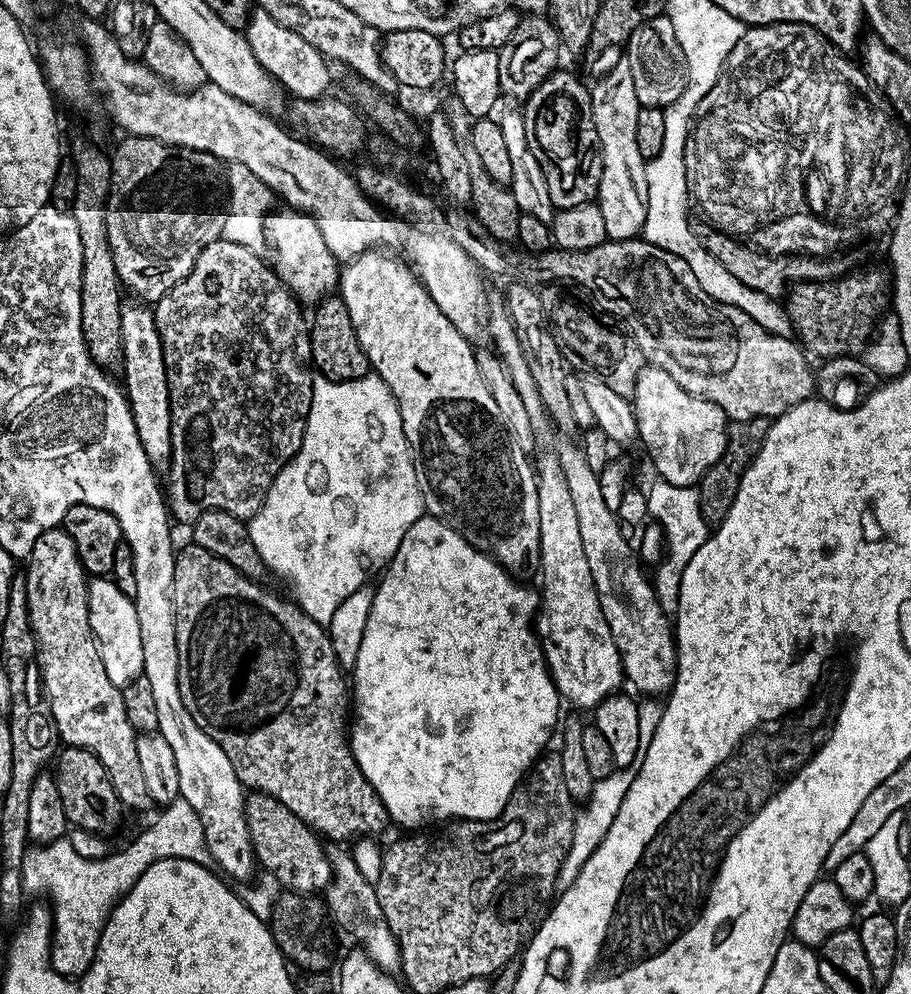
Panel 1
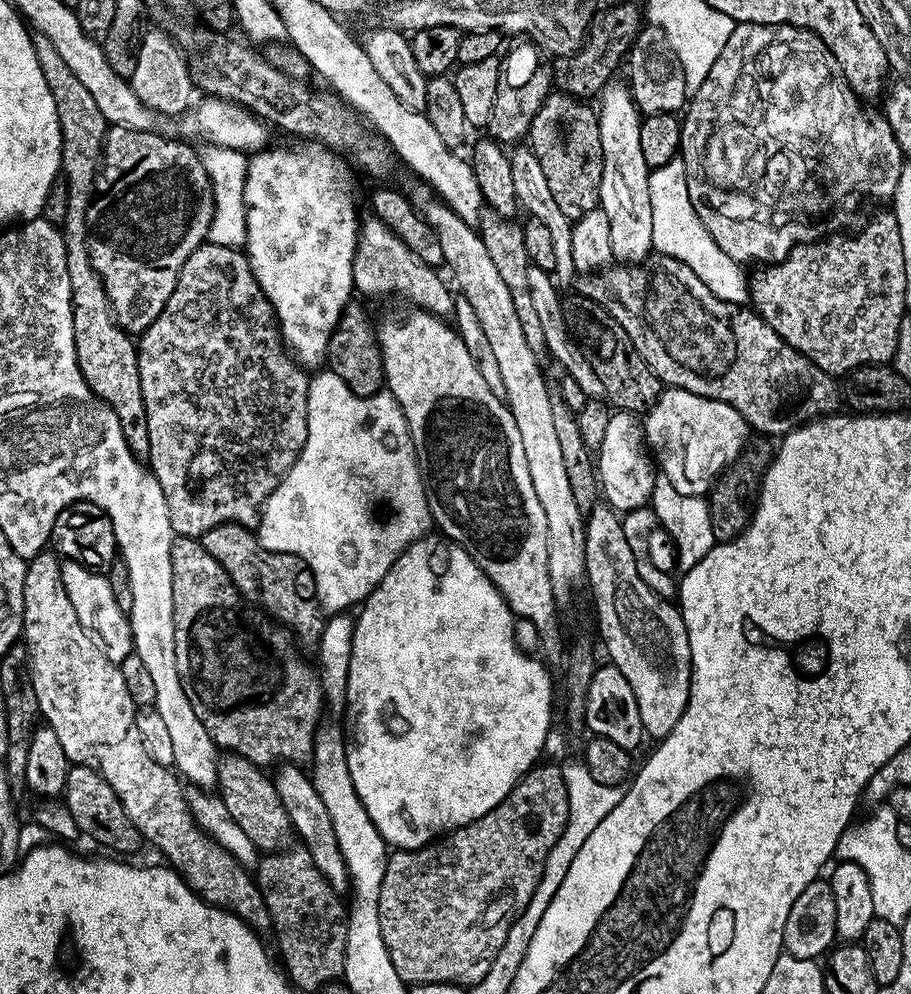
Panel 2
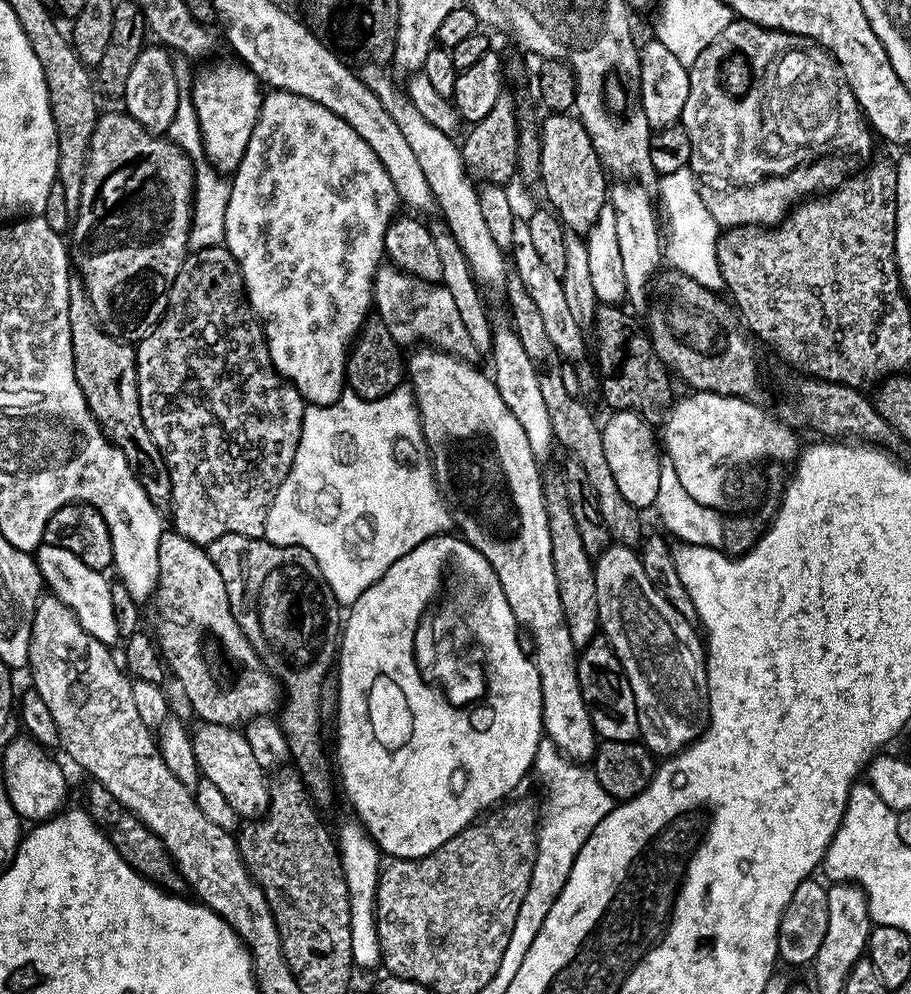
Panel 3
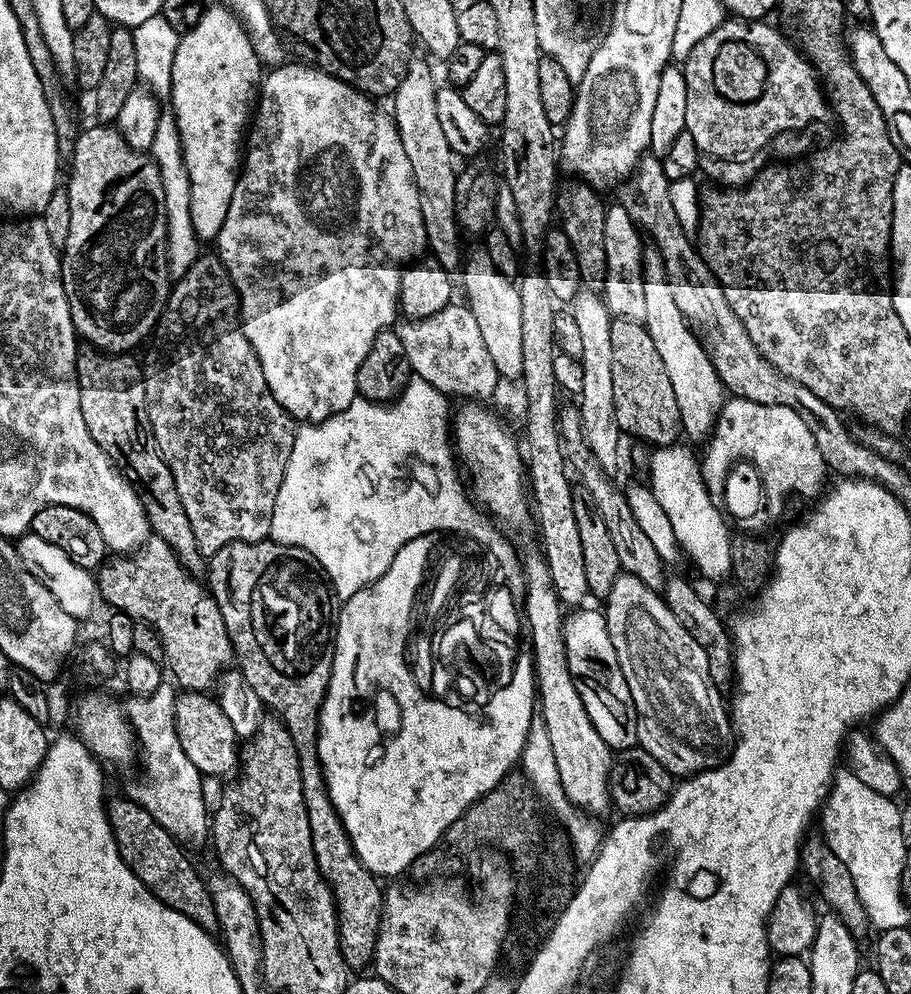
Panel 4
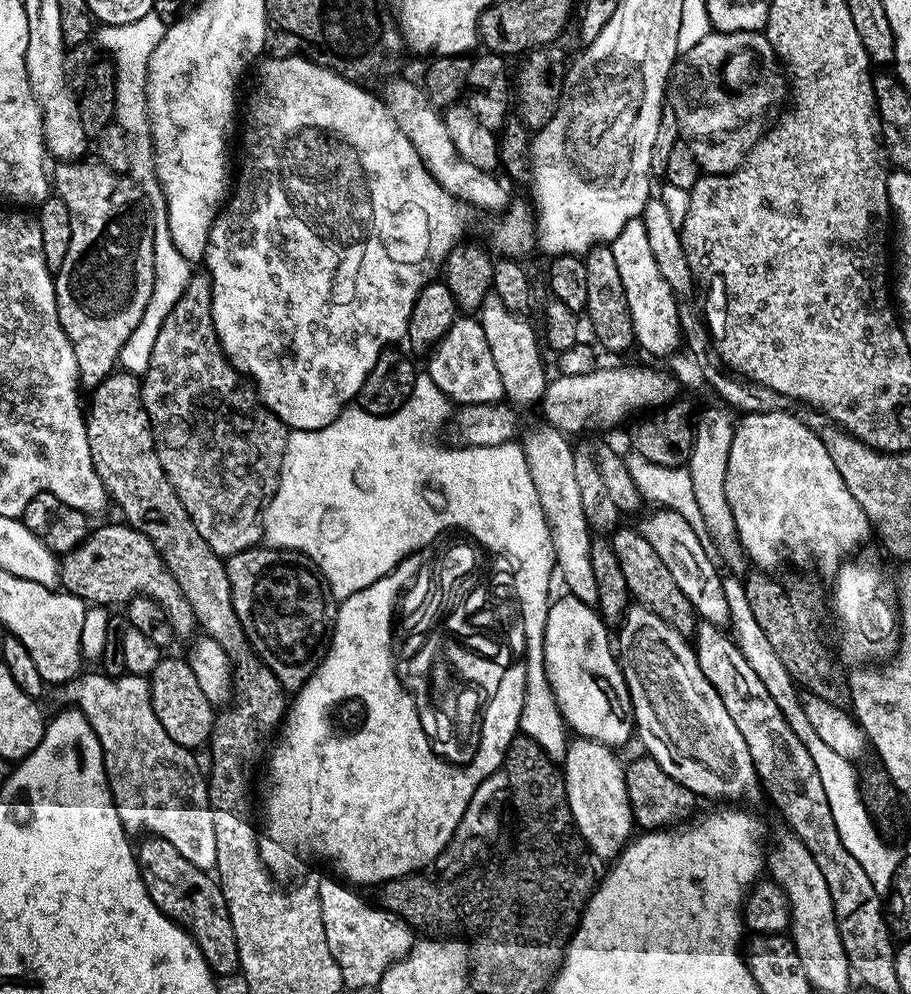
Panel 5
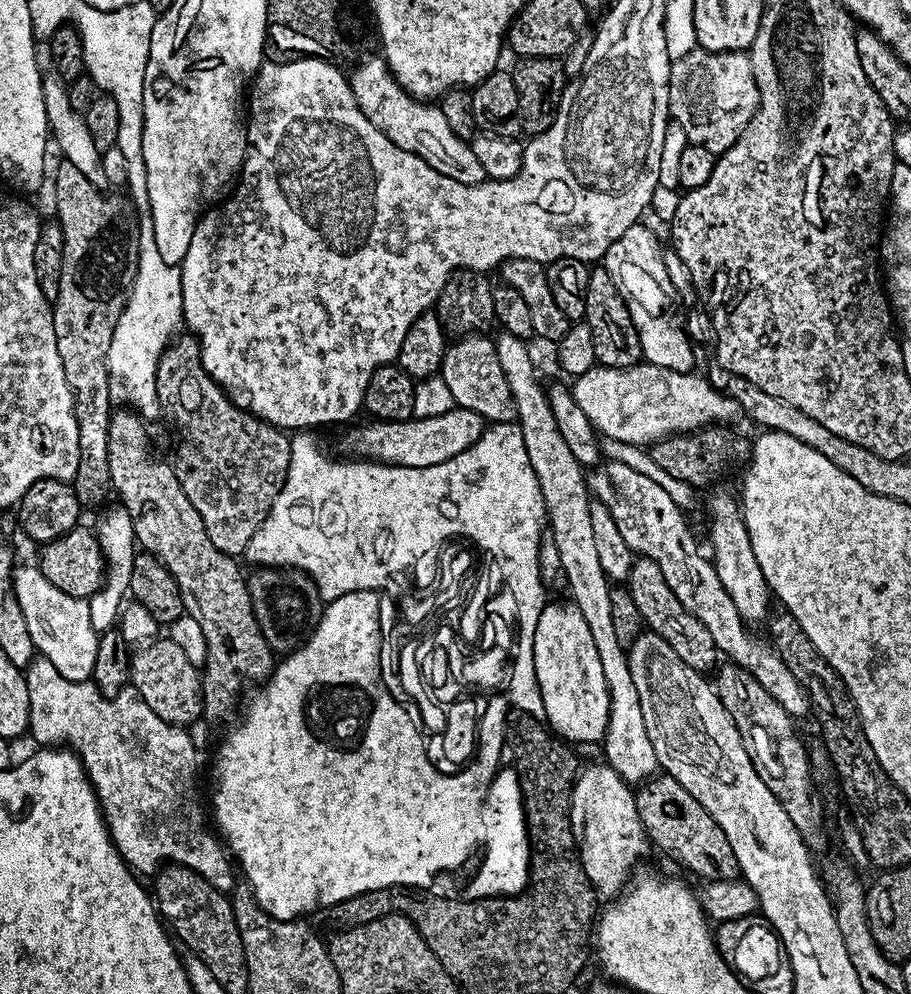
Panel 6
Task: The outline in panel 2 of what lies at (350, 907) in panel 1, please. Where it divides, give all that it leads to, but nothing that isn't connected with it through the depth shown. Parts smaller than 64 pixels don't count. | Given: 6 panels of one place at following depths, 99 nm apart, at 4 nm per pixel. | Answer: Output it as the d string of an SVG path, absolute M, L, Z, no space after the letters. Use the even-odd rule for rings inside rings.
M281 763L273 773L273 784L278 790L278 796L282 800L283 808L287 812L291 829L300 836L299 840L303 847L311 854L315 865L325 878L330 882L331 888L338 894L344 894L351 887L351 880L344 861L342 861L341 850L338 849L338 840L335 837L334 826L331 825L330 814L326 806L319 798L318 792L314 790L311 777L299 766Z

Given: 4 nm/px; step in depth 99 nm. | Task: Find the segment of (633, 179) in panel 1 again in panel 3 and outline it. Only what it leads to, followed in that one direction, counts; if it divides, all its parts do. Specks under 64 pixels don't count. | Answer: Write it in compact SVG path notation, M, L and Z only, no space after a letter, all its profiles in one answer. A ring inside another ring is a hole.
M616 182L610 188L610 202L618 218L618 250L622 253L622 270L626 273L627 299L636 304L643 300L645 303L650 296L650 285L662 268L662 224L653 197L639 182Z

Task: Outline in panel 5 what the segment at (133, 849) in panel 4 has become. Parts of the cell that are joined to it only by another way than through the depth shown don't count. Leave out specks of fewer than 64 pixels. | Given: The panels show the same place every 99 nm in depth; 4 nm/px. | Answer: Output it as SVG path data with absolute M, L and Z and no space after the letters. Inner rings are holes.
M160 836L141 840L144 841L138 844L140 877L144 879L154 906L192 935L192 940L198 950L202 950L209 968L217 977L237 975L240 972L238 942L234 938L234 926L230 922L219 881L211 873L199 870L194 862L186 862L186 858L182 858L168 840Z

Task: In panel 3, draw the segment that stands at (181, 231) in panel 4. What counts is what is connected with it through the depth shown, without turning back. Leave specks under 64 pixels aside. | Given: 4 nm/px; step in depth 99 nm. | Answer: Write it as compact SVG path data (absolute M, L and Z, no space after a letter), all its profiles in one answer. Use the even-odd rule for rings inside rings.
M191 98L181 99L166 136L173 144L178 145L181 150L188 153L188 158L192 161L192 170L196 177L196 187L192 190L192 229L188 235L188 247L192 250L215 248L222 240L222 226L226 222L230 184L221 173L217 172L216 167L204 155L204 143L200 137L198 114L194 110L194 102Z

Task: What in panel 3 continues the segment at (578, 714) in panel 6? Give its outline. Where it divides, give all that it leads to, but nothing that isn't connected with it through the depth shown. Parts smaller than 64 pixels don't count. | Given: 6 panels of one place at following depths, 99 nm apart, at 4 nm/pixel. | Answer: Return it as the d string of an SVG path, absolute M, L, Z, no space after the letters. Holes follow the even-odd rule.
M603 638L592 640L579 653L576 669L582 698L597 733L605 740L635 741L640 736L640 723L638 706L634 702L634 690L630 690L630 682L620 659L616 657L616 652L608 645L608 641Z

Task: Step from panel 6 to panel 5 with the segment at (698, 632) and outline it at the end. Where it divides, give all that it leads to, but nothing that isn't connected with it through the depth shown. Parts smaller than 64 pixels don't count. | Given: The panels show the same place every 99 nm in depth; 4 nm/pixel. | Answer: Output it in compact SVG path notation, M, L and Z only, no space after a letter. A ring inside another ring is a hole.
M620 526L611 533L610 539L614 554L618 554L618 563L622 565L622 574L626 574L626 586L631 599L641 608L649 608L658 618L667 620L686 638L691 637L691 632L698 625L696 611L692 609L692 603L678 590L678 582L674 582L670 570L666 570L666 562L658 558L658 550L646 542L639 530L635 527L624 528Z

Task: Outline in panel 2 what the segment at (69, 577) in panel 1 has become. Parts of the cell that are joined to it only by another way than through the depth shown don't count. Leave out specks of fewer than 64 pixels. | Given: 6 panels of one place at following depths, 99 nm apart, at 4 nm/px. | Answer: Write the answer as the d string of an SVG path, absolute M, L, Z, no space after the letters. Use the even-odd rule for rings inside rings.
M55 551L40 552L27 561L24 583L22 640L28 646L32 685L38 698L43 723L49 724L54 734L58 734L62 750L66 750L66 758L72 764L84 764L88 768L94 768L102 774L102 778L106 778L110 790L118 794L118 802L122 802L130 822L134 822L141 837L147 843L149 840L168 859L165 861L180 873L181 878L192 887L196 895L226 912L233 912L253 932L264 934L264 931L272 928L272 919L255 879L250 875L249 869L235 860L217 840L212 839L196 823L191 810L188 809L185 785L178 779L177 773L171 767L159 765L150 758L146 746L143 745L143 736L138 730L138 705L130 698L130 690L126 690L126 681L122 678L119 667L108 660L104 649L78 620L70 597L66 594L66 586L62 582L61 563L61 557Z

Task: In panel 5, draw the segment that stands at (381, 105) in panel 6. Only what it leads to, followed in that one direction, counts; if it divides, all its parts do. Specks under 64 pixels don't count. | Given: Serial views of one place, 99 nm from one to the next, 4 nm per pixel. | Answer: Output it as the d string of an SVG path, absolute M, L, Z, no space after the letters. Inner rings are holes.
M389 79L383 85L385 88L384 92L382 91L382 99L384 105L391 110L401 130L406 134L406 138L410 138L410 142L418 150L420 157L424 159L424 164L428 167L432 177L450 195L459 197L462 194L464 203L473 209L482 208L486 212L503 213L513 199L511 198L513 181L503 175L500 177L496 170L480 168L474 162L467 160L460 153L443 115L439 111L436 113L437 105L430 99L429 93L421 85L420 89L412 80L400 79Z

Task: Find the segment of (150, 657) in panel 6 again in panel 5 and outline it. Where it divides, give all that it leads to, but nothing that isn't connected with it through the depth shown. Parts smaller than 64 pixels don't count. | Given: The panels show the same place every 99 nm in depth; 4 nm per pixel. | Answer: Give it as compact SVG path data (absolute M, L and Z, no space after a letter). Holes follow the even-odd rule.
M161 658L150 675L148 689L152 695L152 709L158 722L162 722L166 734L170 734L170 738L174 738L174 742L178 742L178 746L196 750L199 744L207 745L209 743L214 732L214 715L212 716L214 706L198 686L194 671L187 659Z

